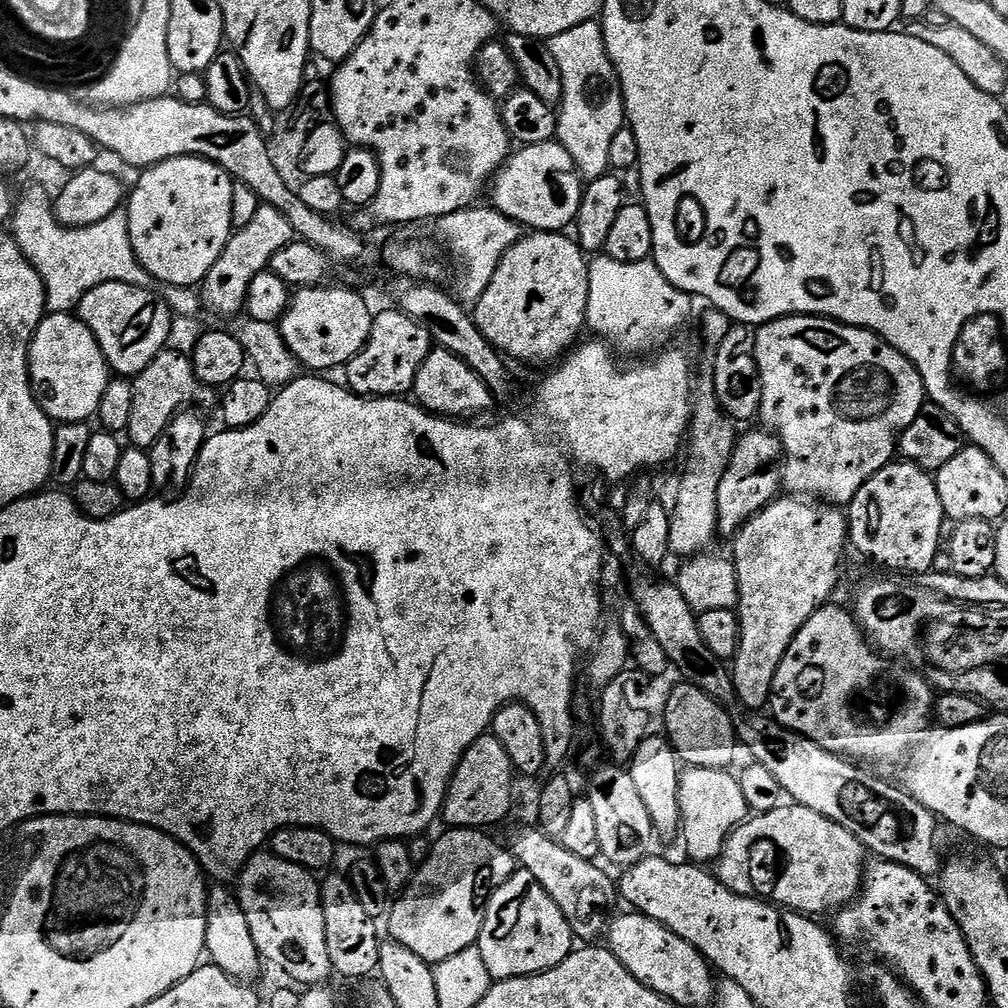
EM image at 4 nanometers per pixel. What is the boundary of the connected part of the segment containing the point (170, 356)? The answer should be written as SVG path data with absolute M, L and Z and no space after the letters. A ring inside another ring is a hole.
M172 351L159 352L154 362L150 362L150 366L146 366L146 370L139 372L132 380L134 407L130 409L126 436L140 449L151 449L152 444L158 442L162 430L166 430L166 426L176 417L177 412L195 405L192 404L195 400L200 404L208 400L209 393L202 390L202 385L192 369L191 359L185 353L183 356L180 352Z

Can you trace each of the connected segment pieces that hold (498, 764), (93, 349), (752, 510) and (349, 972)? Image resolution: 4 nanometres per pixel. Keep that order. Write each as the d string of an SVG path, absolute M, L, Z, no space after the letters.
M481 734L476 741L466 750L464 757L458 762L456 772L448 784L448 793L444 799L442 809L442 820L448 823L449 829L453 828L475 828L477 830L488 830L491 824L500 824L508 816L512 808L512 776L514 769L510 762L510 754L502 747L502 742L491 734Z
M53 312L40 321L32 339L28 351L28 379L32 382L36 401L53 422L83 424L100 411L110 369L92 331L75 315Z
M759 431L748 432L745 436L743 433L737 439L736 449L722 474L722 482L718 486L718 532L721 537L735 537L744 523L781 495L784 447L773 433Z
M347 875L327 876L323 877L325 880L320 884L320 901L326 922L326 950L330 953L332 970L337 977L345 976L348 980L360 982L377 971L382 932L380 936L376 929L377 921L366 914L362 902L358 902L351 879Z

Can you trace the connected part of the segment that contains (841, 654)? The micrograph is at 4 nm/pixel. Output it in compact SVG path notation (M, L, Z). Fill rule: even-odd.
M829 602L809 618L802 630L798 630L774 674L771 719L840 757L856 762L873 760L876 764L903 761L929 735L928 727L933 727L934 689L927 676L903 663L896 663L900 662L893 662L873 647L849 609L847 612L836 602Z

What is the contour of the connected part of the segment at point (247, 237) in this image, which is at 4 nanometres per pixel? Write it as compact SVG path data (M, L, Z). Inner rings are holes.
M261 204L258 214L246 226L235 229L226 242L218 262L210 266L206 278L202 281L202 304L216 316L236 316L245 311L244 303L250 290L250 282L258 278L258 274L269 271L274 254L297 239L294 226L274 206Z

